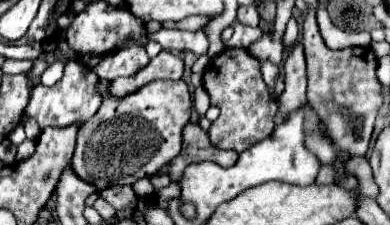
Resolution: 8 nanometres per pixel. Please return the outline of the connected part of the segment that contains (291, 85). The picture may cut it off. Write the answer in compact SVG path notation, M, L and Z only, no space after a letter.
M296 41L284 59L284 95L280 99L280 111L276 115L276 125L282 123L282 113L300 109L306 103L306 63L302 43Z

